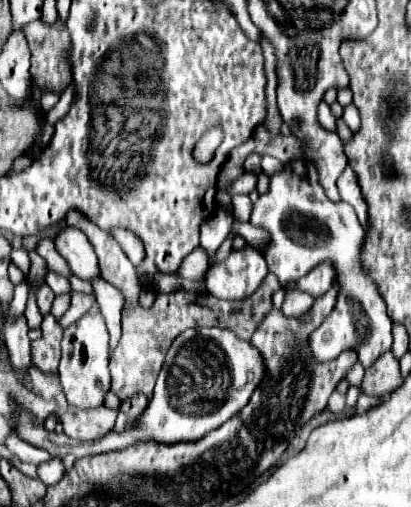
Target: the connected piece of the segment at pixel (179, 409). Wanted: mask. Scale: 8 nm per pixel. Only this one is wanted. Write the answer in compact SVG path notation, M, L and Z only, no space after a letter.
M223 328L185 330L175 338L175 342L167 352L165 364L155 384L153 398L147 402L149 406L143 410L143 414L137 420L127 422L123 432L111 430L107 436L99 440L81 442L65 434L47 432L43 426L37 426L31 416L21 414L17 434L29 444L53 452L53 456L73 454L77 460L83 456L97 456L103 452L123 450L143 440L155 440L159 444L195 442L203 438L207 432L219 428L231 416L235 416L235 412L239 412L249 402L263 374L265 374L265 366L259 352L249 342L237 338L231 330L223 330Z

